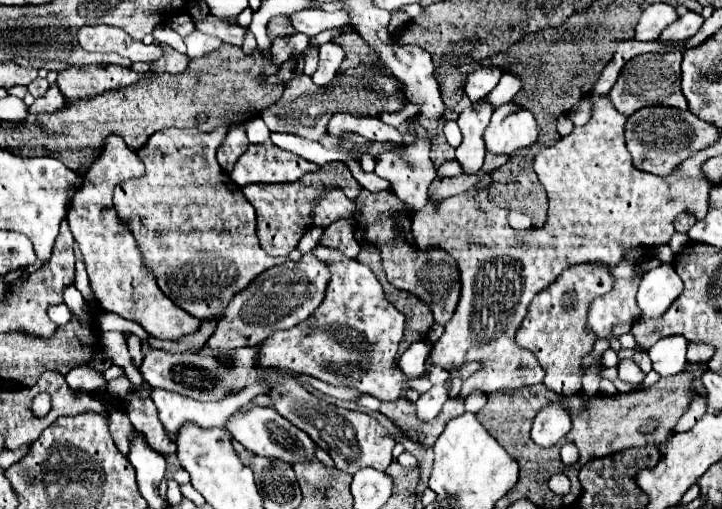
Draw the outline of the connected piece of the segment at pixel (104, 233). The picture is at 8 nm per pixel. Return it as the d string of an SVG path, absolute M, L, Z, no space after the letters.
M111 137L107 141L107 151L103 151L101 159L93 163L85 175L85 183L75 193L67 221L83 255L83 263L99 307L103 311L111 311L123 319L139 323L151 337L175 341L197 331L201 321L193 315L187 315L187 311L181 311L175 303L171 303L171 299L163 295L163 291L159 291L155 279L151 279L151 273L141 265L139 247L135 247L131 231L119 223L111 203L113 189L119 183L139 175L143 175L141 159L135 155L135 151L127 151L123 139Z

